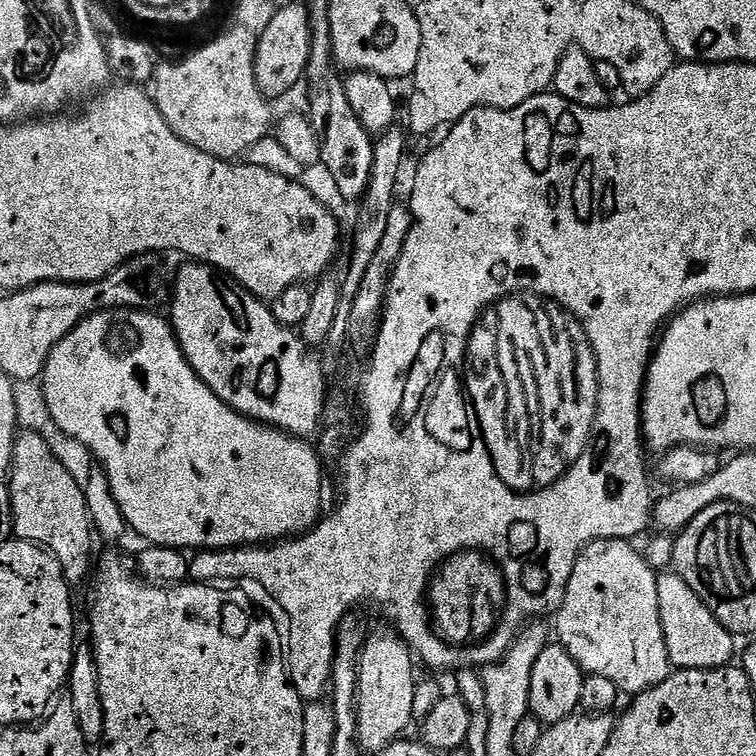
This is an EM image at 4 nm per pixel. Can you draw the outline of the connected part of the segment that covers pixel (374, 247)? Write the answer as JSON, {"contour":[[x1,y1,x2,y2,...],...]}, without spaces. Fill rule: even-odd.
{"contour":[[393,126,387,132,379,133,374,144,374,166,370,174,368,191,362,200,364,209,360,212,360,233,352,242,352,265,348,268,348,277,343,277,342,280,342,296,348,302,356,299,358,286,362,286,362,278,366,275,366,269,370,267,374,253,378,251,378,246,382,243,382,237,386,235,386,218,390,218,390,210,397,199,396,179,400,176,400,163,404,160,405,129,401,128]]}

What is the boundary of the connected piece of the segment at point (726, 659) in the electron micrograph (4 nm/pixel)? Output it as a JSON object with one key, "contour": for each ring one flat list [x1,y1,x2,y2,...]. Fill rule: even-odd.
{"contour":[[665,570,657,575,658,610,661,611,662,633,665,635,669,662,673,669,726,668,733,663,737,641,732,633,710,614,706,602,686,586,686,582,675,570]]}

